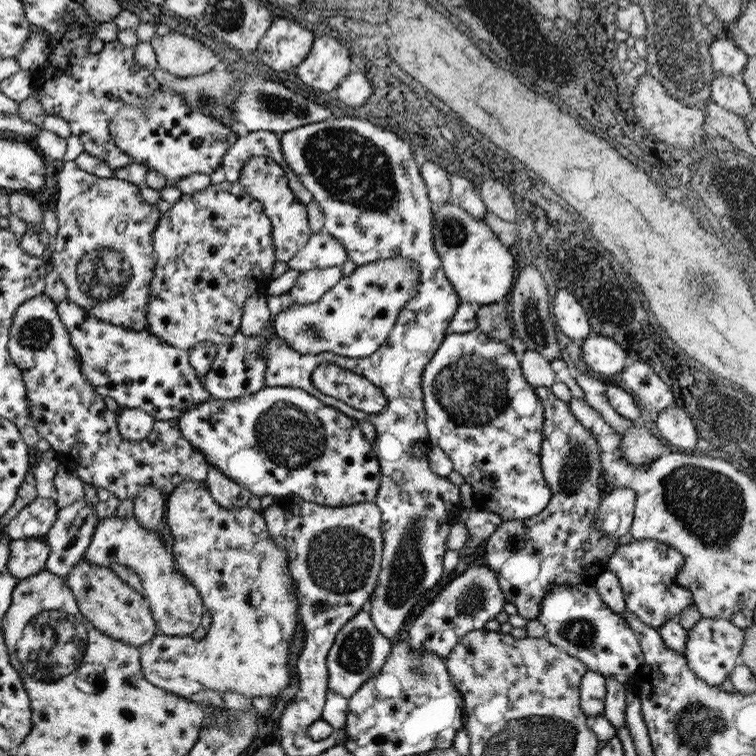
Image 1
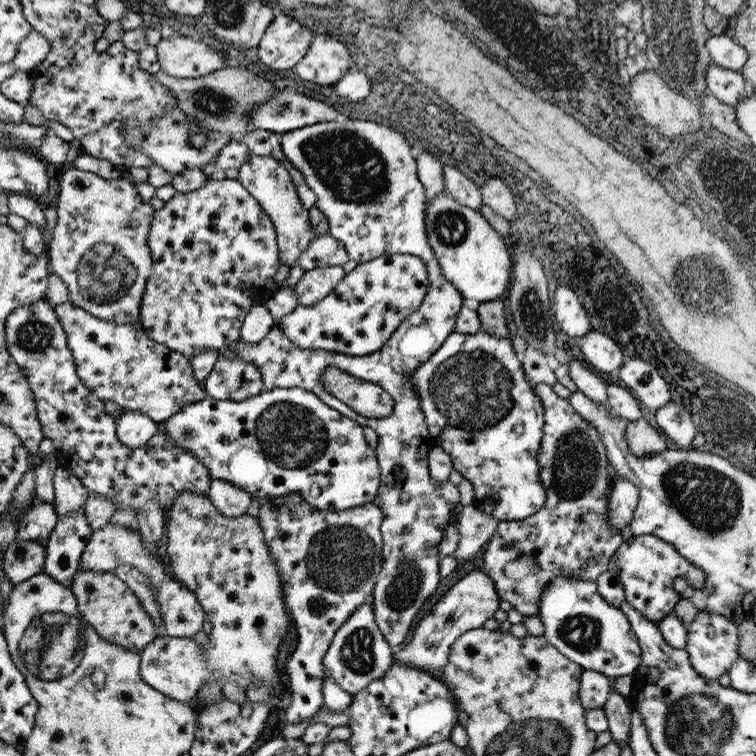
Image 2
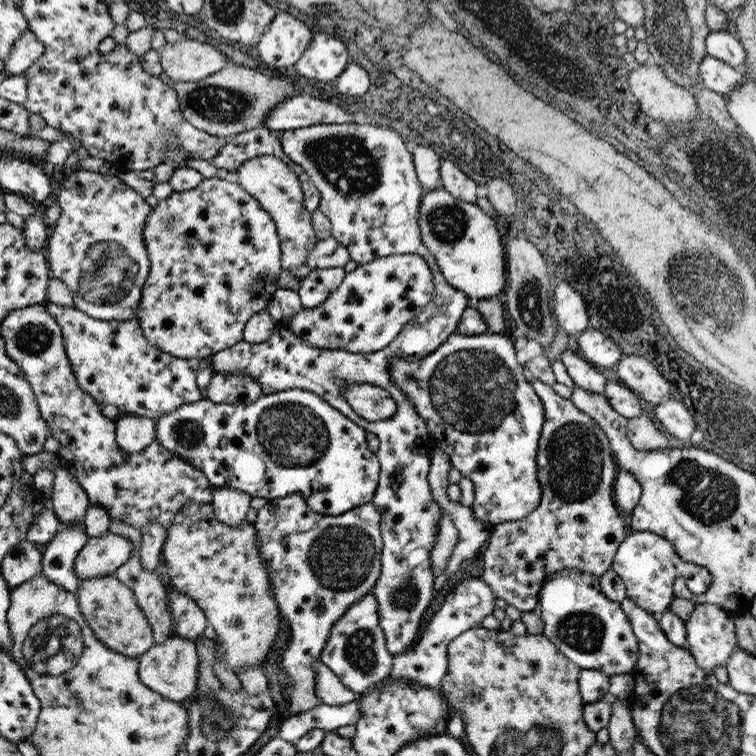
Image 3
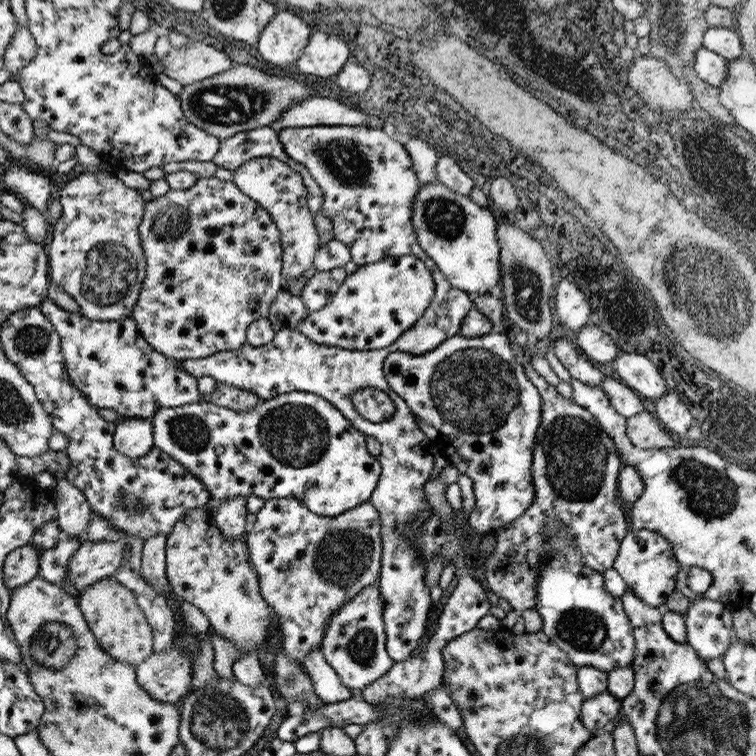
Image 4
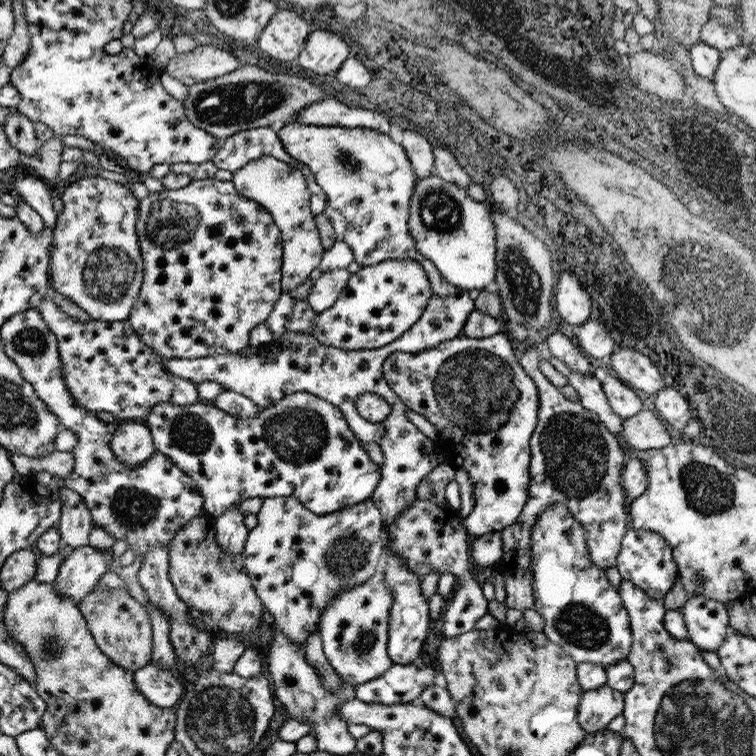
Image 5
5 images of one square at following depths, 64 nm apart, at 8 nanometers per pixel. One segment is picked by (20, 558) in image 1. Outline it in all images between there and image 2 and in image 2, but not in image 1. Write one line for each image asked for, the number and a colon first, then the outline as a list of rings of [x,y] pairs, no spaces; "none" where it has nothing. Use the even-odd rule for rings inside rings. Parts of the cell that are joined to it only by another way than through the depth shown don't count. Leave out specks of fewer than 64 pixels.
2: [[[15,540],[3,554],[3,572],[11,584],[21,584],[39,576],[45,568],[47,550],[43,542],[29,542],[29,540]]]

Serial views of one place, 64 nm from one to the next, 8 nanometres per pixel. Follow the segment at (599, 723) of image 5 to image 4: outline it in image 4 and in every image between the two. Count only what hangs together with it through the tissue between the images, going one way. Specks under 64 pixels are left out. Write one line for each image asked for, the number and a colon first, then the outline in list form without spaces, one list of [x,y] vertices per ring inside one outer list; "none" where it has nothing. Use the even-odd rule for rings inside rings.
4: [[[605,690],[583,702],[581,722],[591,734],[597,734],[607,722],[615,720],[619,712],[621,712],[621,700]]]

